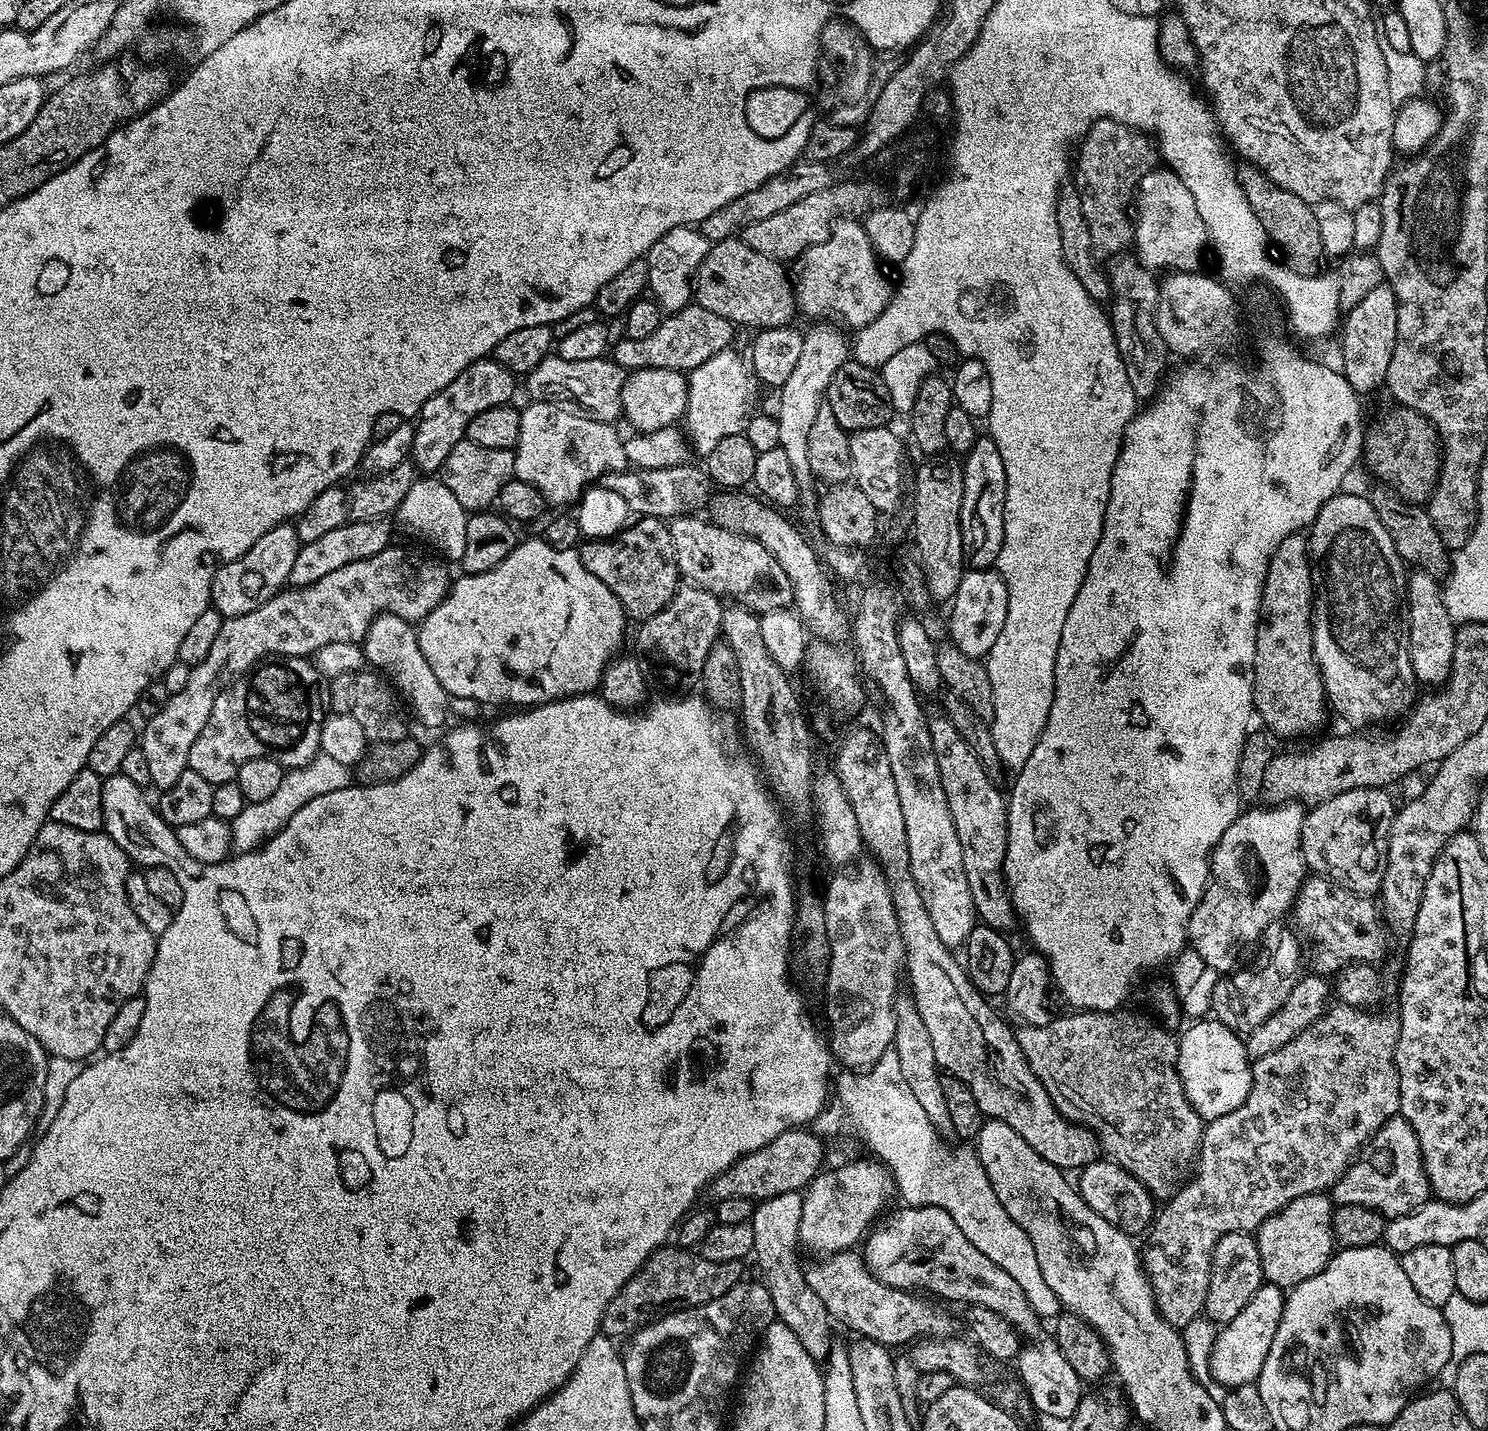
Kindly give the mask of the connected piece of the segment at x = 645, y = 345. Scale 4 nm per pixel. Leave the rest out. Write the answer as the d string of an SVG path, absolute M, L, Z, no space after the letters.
M695 302L682 310L665 315L660 321L658 330L646 338L620 338L610 348L610 358L618 366L629 373L647 368L658 370L674 370L685 374L694 371L702 362L714 358L714 354L729 351L734 326L722 314L714 314L714 310L706 310Z

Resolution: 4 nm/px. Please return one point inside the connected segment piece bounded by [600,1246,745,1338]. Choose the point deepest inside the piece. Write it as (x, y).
(673, 1279)

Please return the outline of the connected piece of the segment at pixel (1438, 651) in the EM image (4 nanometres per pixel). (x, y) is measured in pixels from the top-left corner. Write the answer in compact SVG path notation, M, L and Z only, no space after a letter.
M1423 570L1420 574L1413 574L1409 584L1412 586L1410 658L1413 674L1417 681L1425 680L1428 686L1443 686L1448 681L1454 662L1457 625L1453 624L1450 614L1446 614L1442 584L1432 572Z

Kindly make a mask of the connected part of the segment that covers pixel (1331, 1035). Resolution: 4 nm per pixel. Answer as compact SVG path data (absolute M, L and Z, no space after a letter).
M1341 1002L1333 1003L1324 1015L1318 1017L1310 1026L1306 1026L1306 1030L1302 1030L1302 1034L1298 1034L1298 1038L1286 1042L1286 1046L1282 1046L1282 1050L1274 1050L1274 1054L1266 1054L1254 1061L1252 1065L1252 1089L1246 1098L1246 1102L1242 1102L1242 1106L1238 1106L1238 1110L1230 1110L1230 1114L1222 1114L1222 1118L1205 1123L1204 1138L1200 1143L1200 1155L1198 1157L1200 1173L1196 1177L1193 1175L1191 1177L1191 1180L1193 1179L1192 1184L1191 1180L1185 1183L1176 1195L1165 1203L1168 1205L1161 1212L1159 1209L1158 1215L1150 1228L1152 1245L1148 1249L1145 1247L1142 1252L1144 1271L1148 1273L1148 1281L1151 1282L1152 1292L1156 1295L1156 1307L1160 1309L1164 1320L1170 1322L1176 1328L1184 1329L1191 1320L1197 1319L1203 1313L1206 1294L1210 1286L1210 1274L1212 1273L1212 1252L1223 1236L1235 1232L1255 1233L1266 1218L1270 1218L1278 1210L1282 1210L1290 1202L1294 1202L1294 1198L1302 1198L1306 1194L1331 1189L1332 1185L1340 1179L1342 1173L1348 1169L1353 1159L1359 1156L1365 1145L1371 1141L1372 1135L1389 1118L1399 1113L1400 1079L1396 1069L1396 1043L1400 1037L1400 1017L1395 1011L1384 1012L1381 1016L1375 1016L1374 1012Z

